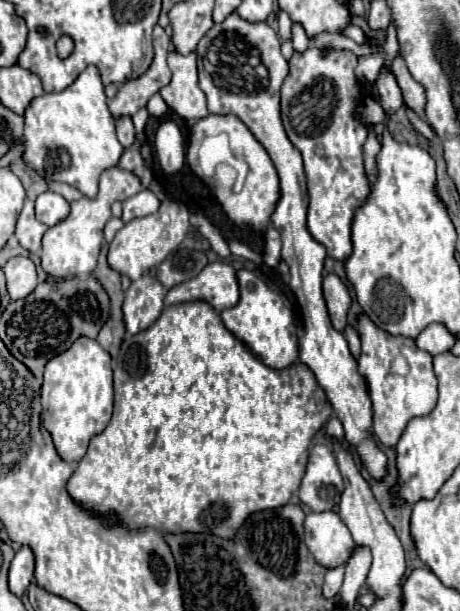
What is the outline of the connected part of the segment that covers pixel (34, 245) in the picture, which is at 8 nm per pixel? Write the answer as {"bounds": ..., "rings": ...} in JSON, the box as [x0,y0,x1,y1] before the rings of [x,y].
{"bounds":[16,200,48,252],"rings":[[[26,200],[24,208],[18,216],[18,224],[16,224],[16,238],[18,238],[20,246],[30,252],[38,252],[42,248],[42,236],[46,230],[48,230],[48,226],[38,222],[34,216],[34,202]]]}

